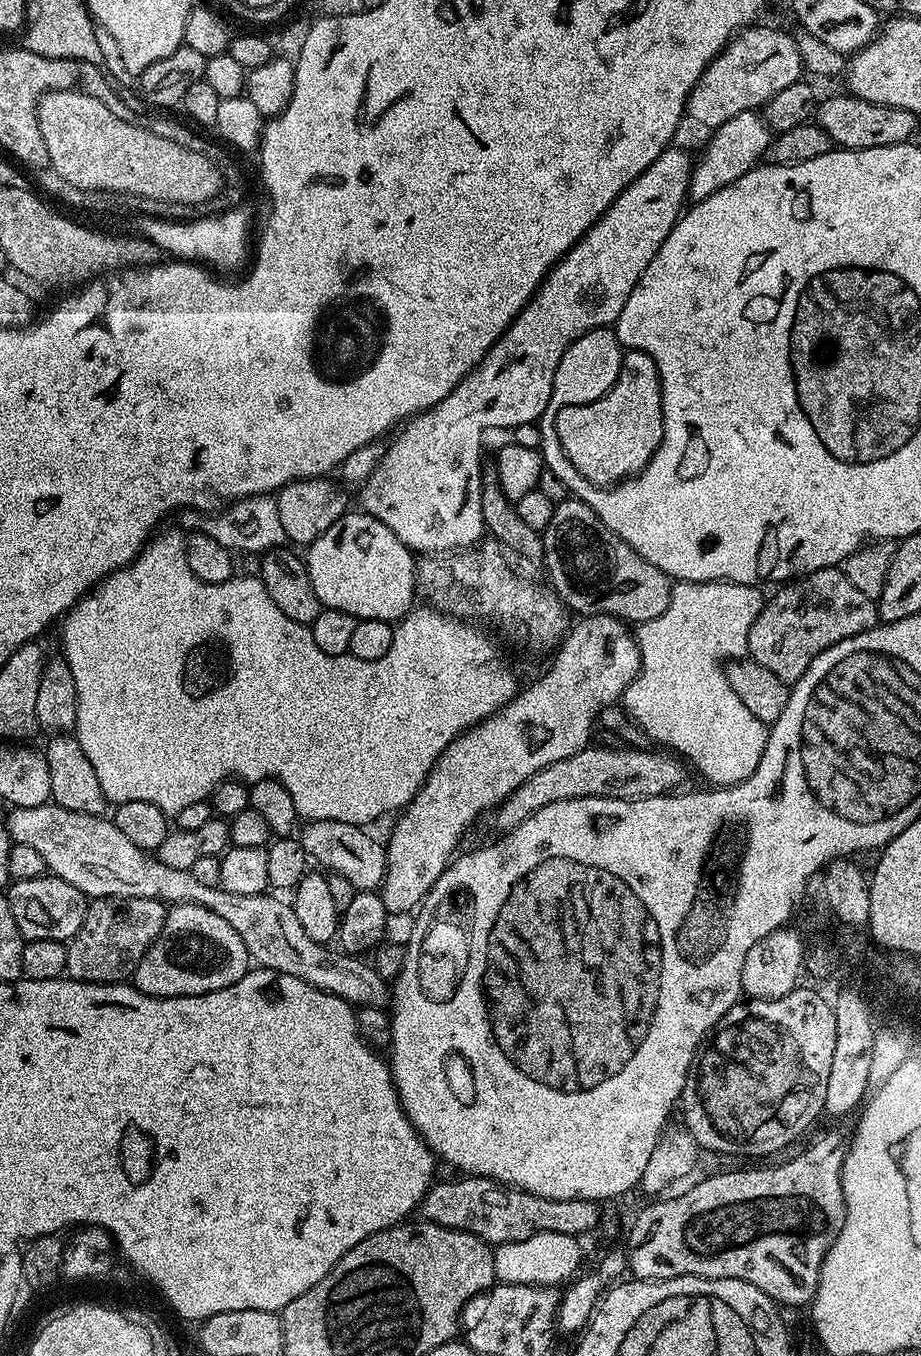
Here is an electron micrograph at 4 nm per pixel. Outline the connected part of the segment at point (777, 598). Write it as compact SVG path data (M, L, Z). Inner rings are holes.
M839 567L823 568L777 588L780 589L773 596L769 595L765 599L764 609L758 614L758 618L754 618L754 626L750 626L748 656L787 682L800 680L802 674L806 674L810 662L814 662L814 658L818 658L822 650L854 634L862 634L876 627L878 623L877 601L866 598L866 594L855 588L850 578L846 578L846 574Z

